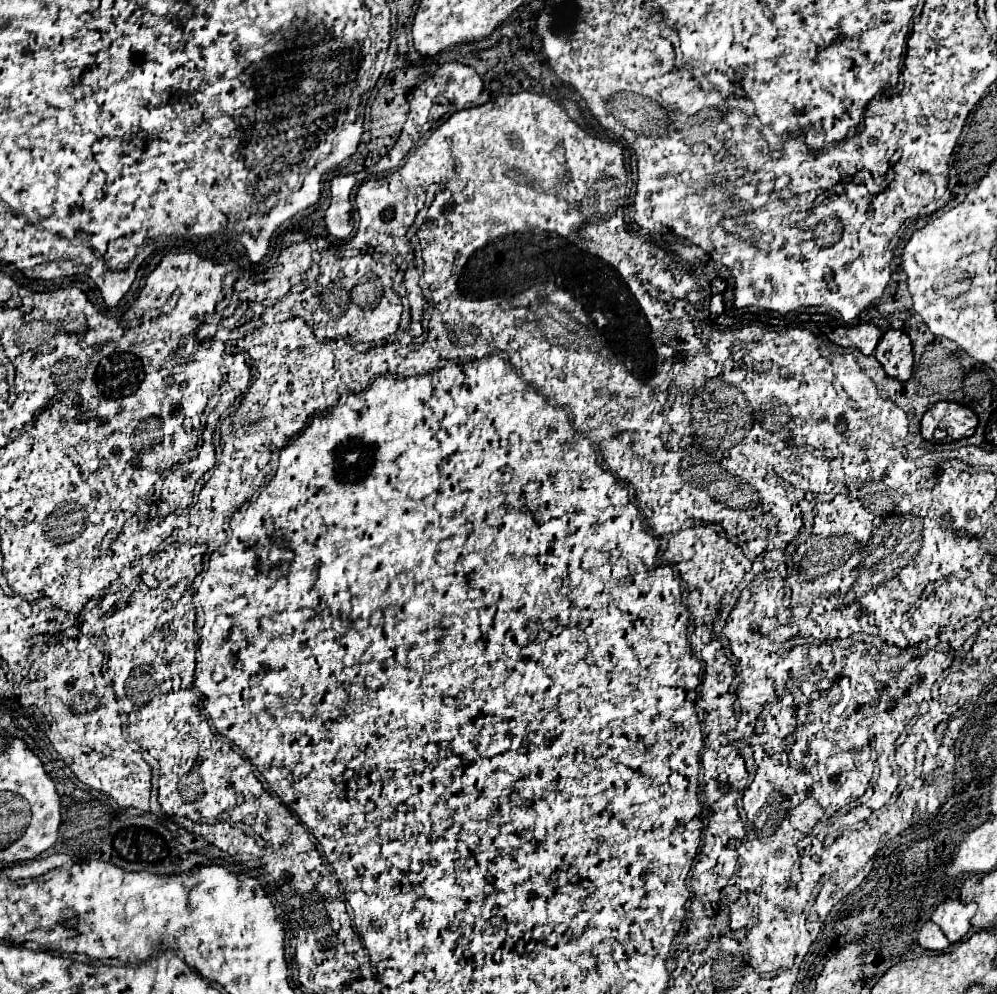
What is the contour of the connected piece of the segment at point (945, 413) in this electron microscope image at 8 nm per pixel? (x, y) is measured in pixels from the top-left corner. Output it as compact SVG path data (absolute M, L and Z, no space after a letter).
M933 404L921 422L921 434L929 442L949 444L975 434L979 426L977 414L969 406L961 404Z

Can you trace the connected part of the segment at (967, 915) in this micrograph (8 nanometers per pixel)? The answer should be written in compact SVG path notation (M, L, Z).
M947 900L933 912L931 920L945 932L951 944L963 940L971 930L971 918L977 912L977 904L963 904L959 900Z

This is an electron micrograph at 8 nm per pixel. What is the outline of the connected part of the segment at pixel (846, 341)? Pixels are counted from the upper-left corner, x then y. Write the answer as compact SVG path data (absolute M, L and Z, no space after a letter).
M859 324L859 326L843 326L831 334L833 342L845 348L857 348L863 354L873 354L877 342L883 332L875 324Z

